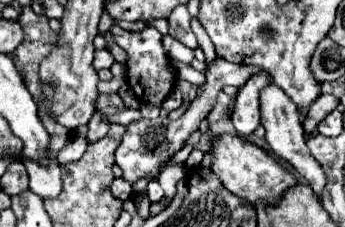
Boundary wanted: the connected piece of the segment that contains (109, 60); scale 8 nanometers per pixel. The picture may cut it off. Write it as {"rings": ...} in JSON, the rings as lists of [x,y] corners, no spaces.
{"rings":[[[102,49],[102,51],[96,51],[94,55],[94,69],[100,71],[100,69],[110,69],[114,65],[114,57],[108,49]]]}

